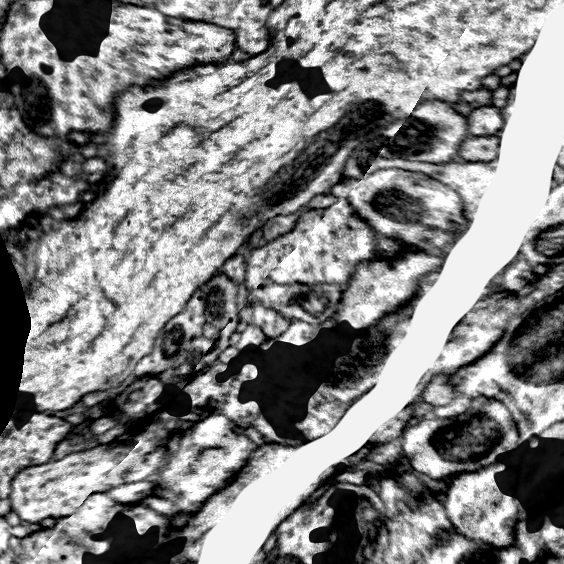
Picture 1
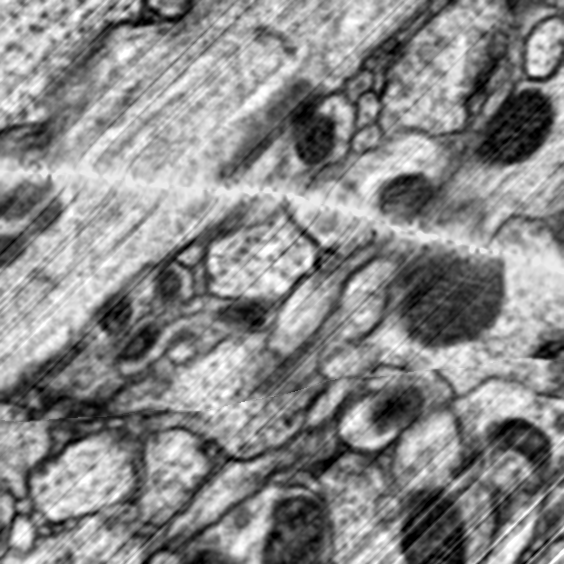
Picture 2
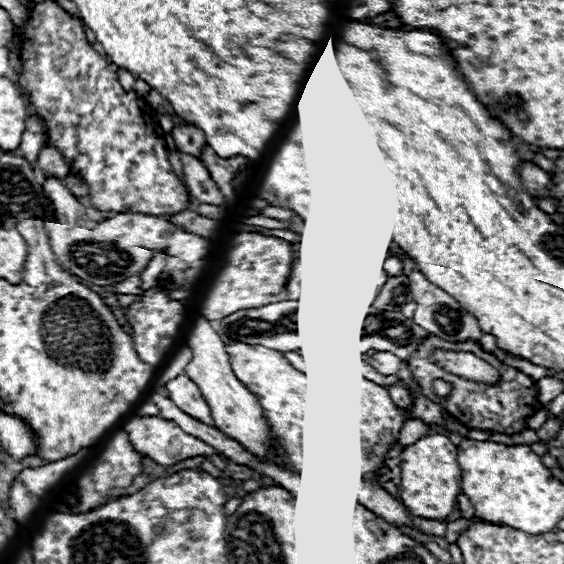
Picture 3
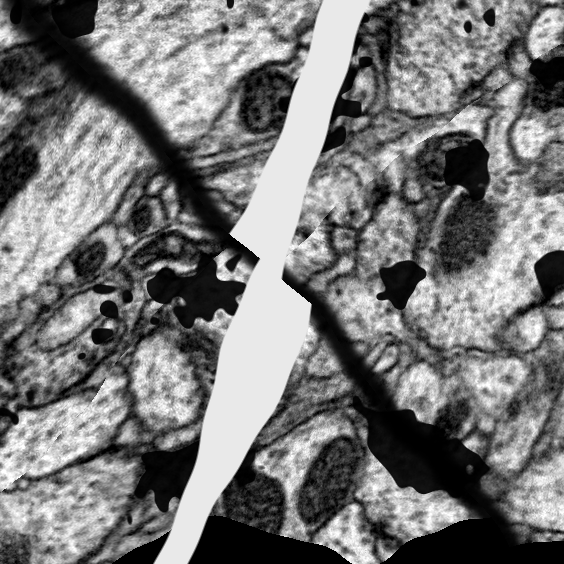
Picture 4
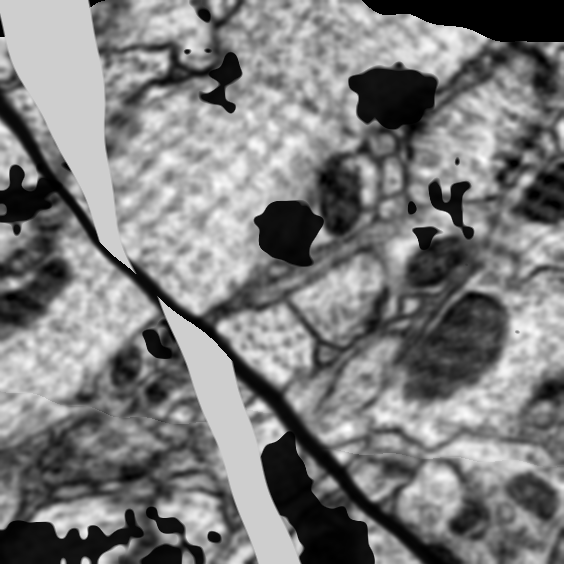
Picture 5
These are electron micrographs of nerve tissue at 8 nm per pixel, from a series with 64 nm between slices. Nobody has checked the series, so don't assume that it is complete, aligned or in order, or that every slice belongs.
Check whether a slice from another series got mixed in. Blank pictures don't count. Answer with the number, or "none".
none

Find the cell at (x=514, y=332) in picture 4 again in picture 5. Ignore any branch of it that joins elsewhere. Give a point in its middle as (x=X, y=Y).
(x=547, y=406)

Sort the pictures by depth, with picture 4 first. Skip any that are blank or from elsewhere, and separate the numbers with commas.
4, 3, 5, 2, 1

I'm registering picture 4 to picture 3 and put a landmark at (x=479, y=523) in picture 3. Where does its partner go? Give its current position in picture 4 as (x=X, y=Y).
(x=107, y=455)

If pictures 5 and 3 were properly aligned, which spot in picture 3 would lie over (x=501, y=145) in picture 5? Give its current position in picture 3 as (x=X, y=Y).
(x=77, y=134)

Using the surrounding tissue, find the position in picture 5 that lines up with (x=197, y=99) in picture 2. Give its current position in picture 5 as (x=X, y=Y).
(x=225, y=155)

